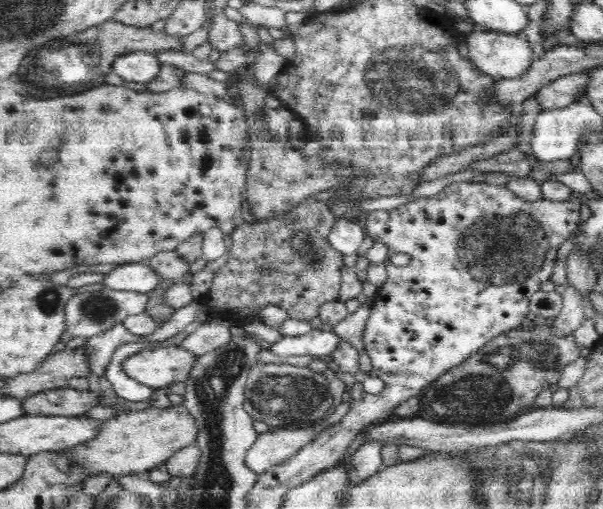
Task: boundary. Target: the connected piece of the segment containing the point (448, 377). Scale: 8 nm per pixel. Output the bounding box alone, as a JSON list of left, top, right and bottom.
[417,325,581,428]

